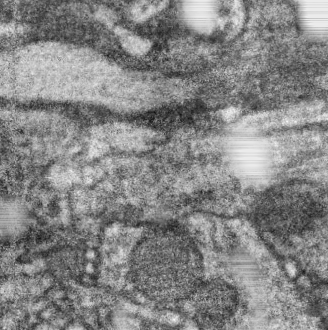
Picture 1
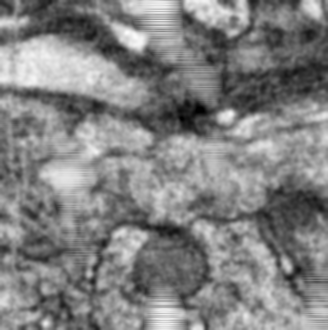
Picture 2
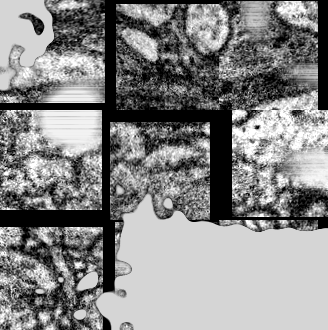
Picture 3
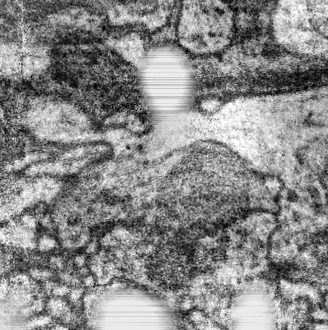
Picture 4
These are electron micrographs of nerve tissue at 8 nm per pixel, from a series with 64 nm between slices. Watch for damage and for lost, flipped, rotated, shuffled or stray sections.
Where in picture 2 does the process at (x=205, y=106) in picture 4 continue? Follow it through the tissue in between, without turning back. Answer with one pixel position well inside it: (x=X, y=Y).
(x=228, y=116)

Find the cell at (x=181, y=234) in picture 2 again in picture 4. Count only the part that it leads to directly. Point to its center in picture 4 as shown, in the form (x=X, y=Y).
(x=224, y=273)

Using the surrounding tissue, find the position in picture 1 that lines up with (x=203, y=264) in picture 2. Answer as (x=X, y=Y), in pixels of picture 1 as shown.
(x=198, y=264)

